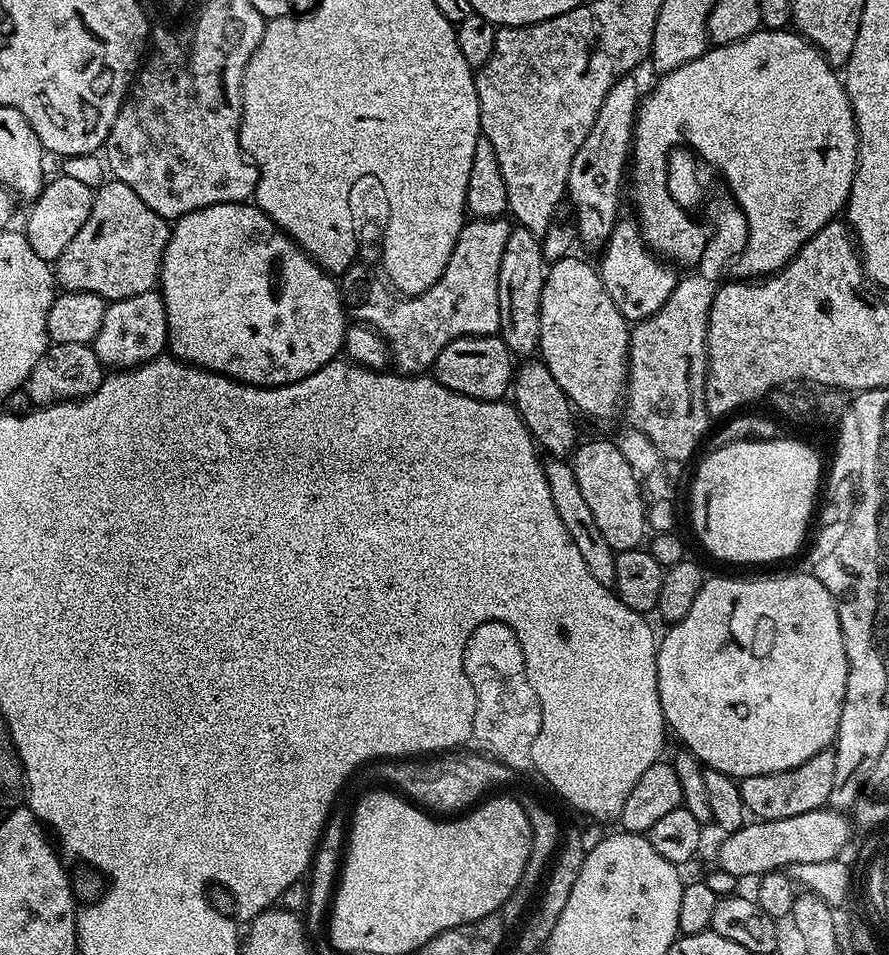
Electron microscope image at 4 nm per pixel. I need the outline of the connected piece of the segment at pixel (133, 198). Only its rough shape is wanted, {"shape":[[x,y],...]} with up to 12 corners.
{"shape":[[105,179],[54,261],[65,292],[105,302],[157,287],[164,220]]}

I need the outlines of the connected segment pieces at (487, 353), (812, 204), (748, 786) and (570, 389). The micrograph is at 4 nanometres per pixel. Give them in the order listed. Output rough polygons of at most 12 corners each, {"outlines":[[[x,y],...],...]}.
{"outlines":[[[499,335],[463,336],[430,372],[479,400],[502,400],[514,357]],[[764,28],[665,72],[636,111],[635,219],[681,266],[709,233],[670,198],[687,146],[746,214],[741,277],[845,211],[843,79]],[[834,751],[788,772],[743,777],[745,809],[757,820],[825,807]],[[576,254],[547,269],[539,359],[577,413],[608,420],[630,324]]]}

